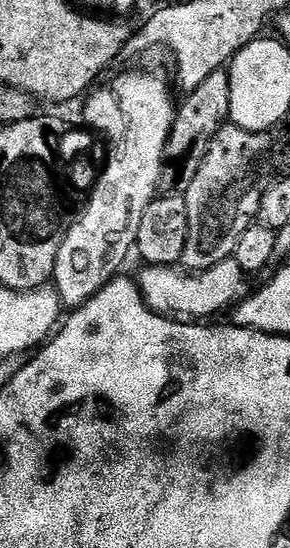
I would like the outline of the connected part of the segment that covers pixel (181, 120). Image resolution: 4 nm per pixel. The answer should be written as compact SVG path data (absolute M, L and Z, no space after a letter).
M219 70L208 74L196 90L192 90L185 97L186 101L177 105L174 114L174 125L166 143L165 163L168 165L168 176L181 182L189 182L198 169L198 162L202 159L210 139L221 130L222 125L230 118L230 103L232 102L232 86L230 73Z

